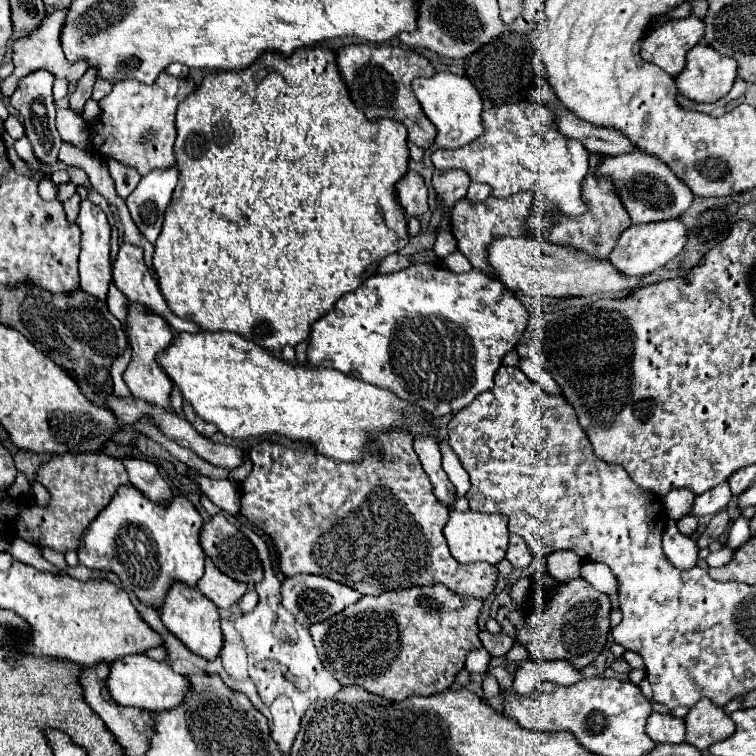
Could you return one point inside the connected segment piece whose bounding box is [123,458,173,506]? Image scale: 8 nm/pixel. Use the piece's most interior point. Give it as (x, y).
(144, 476)

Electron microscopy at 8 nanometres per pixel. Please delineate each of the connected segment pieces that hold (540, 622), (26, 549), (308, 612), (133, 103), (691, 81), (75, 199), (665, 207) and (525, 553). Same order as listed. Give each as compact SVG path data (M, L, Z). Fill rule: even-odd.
M575 578L559 584L555 590L547 590L533 582L535 610L525 614L525 624L515 626L515 640L527 648L529 658L535 662L567 660L575 670L583 670L603 650L609 634L609 596L597 592L587 580Z
M15 538L13 542L7 544L7 552L15 558L15 560L21 560L23 564L27 566L33 566L35 570L41 570L41 572L51 572L51 574L61 574L59 568L55 568L51 562L47 562L39 550L31 544L27 544L25 540L21 538Z
M295 574L291 578L285 578L281 584L281 600L283 606L295 616L295 620L303 626L315 624L315 622L323 622L327 618L331 618L333 614L341 612L343 608L355 604L361 598L359 592L355 592L353 588L347 588L345 584L327 580L323 576L315 576L315 574Z
M161 72L161 76L151 86L137 80L121 80L113 86L111 94L99 102L101 118L89 126L93 152L99 158L117 158L123 164L137 168L141 174L171 168L175 164L173 142L177 136L177 104L193 90L195 84L191 80L173 78L167 72Z
M695 44L683 72L675 78L679 92L695 102L717 102L729 94L737 78L737 64L709 44Z
M75 192L67 202L65 202L65 212L67 212L67 218L69 222L75 222L77 220L77 214L79 214L79 204L81 204L81 196Z
M629 152L625 156L601 156L599 166L595 168L595 176L609 178L615 184L615 194L627 208L633 224L643 222L659 222L681 216L693 202L693 194L661 160L649 156L645 152Z
M511 534L509 536L509 546L507 546L507 556L505 556L513 566L529 566L533 556L531 556L531 550L527 548L527 544L521 540L521 536L517 534Z

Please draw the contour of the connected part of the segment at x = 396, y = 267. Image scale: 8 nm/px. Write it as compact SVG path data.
M391 254L387 258L383 258L379 262L379 268L377 268L377 274L389 274L389 272L399 272L403 268L407 268L411 264L411 258L409 256L401 256L401 254Z

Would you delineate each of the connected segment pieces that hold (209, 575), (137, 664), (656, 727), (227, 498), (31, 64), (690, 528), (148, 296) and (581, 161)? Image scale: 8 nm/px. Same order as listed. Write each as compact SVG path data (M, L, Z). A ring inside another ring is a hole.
M209 558L205 560L205 574L199 580L197 588L217 608L231 608L247 592L247 584L225 576L219 568L215 568L215 564Z
M135 654L135 656L125 656L115 660L111 664L111 674L107 678L107 688L119 704L151 710L151 712L163 712L183 704L183 698L189 692L189 686L191 686L189 678L173 672L169 662L163 662L163 660L157 662L153 658L147 658L145 654Z
M653 712L647 720L647 734L657 744L681 744L685 742L685 720Z
M189 468L187 472L189 478L197 480L199 486L201 486L201 492L213 500L221 510L225 510L227 514L239 514L239 492L237 488L225 478L225 480L213 480L213 478L205 478L205 476L199 476L195 470Z
M55 10L55 12L51 12L35 32L27 34L27 36L19 36L19 38L11 44L11 52L13 52L11 58L13 58L15 70L13 70L11 76L7 76L7 78L1 82L1 94L3 94L5 98L9 98L9 96L15 92L15 88L17 88L17 84L19 84L19 80L21 80L23 76L39 70L39 68L51 72L55 78L65 78L69 84L75 84L75 82L87 72L87 64L83 64L83 62L79 62L79 64L69 64L69 62L63 58L59 34L61 34L61 28L63 28L65 14L67 14L67 10Z
M685 516L677 522L677 528L681 534L685 536L691 536L695 530L697 530L697 516Z
M125 242L119 246L119 252L113 264L113 282L127 296L129 302L141 302L145 306L151 306L159 316L169 320L175 330L179 332L201 332L203 330L195 322L189 322L189 320L183 320L171 314L157 282L153 280L153 276L149 274L145 266L141 248L125 244Z
M533 102L501 104L483 110L483 128L483 136L463 148L439 148L433 152L433 166L437 170L465 170L471 182L489 184L493 198L533 192L535 202L531 216L525 220L525 228L539 238L547 236L555 218L587 212L587 202L581 198L581 184L589 174L589 152L579 140L565 138L557 132L551 112Z

